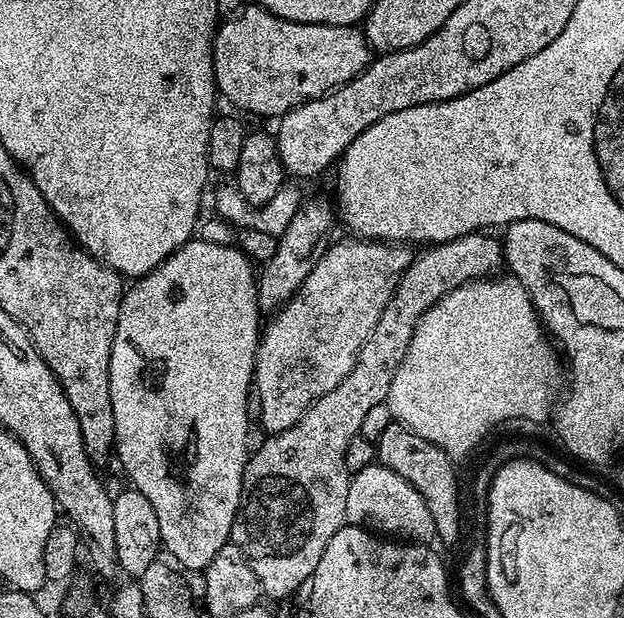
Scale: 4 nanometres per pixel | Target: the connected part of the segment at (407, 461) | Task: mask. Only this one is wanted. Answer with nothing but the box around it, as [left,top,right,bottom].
[375,420,460,543]

